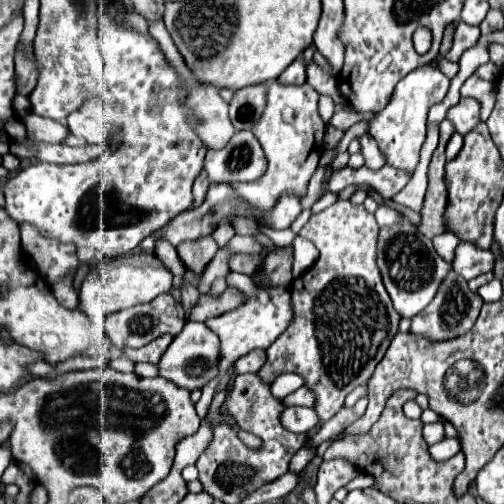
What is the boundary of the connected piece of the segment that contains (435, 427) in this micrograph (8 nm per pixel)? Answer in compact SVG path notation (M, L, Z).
M442 422L426 424L426 426L424 426L424 430L422 430L422 434L424 434L424 440L426 440L428 444L436 444L436 442L440 442L440 440L444 438L444 428L442 428Z

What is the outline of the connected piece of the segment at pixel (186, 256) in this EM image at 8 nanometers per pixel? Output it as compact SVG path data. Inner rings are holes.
M208 236L208 238L198 238L194 242L182 242L178 246L178 256L182 258L182 262L186 264L188 270L192 270L196 276L200 276L204 266L216 254L216 250L218 250L216 240L212 236Z

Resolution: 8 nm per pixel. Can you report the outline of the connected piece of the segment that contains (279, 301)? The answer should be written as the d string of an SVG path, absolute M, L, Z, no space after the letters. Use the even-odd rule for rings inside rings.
M230 272L226 276L226 282L228 286L234 286L238 288L244 296L246 296L246 302L244 306L232 310L232 312L226 312L222 316L216 316L216 318L210 318L206 322L206 326L220 338L220 360L218 360L218 376L212 378L212 382L208 382L204 388L202 388L202 396L196 404L196 410L200 416L206 414L206 410L210 408L212 404L212 398L216 394L216 388L220 384L220 380L224 378L224 374L228 372L228 368L238 360L242 358L244 354L248 354L250 350L254 348L262 348L266 350L284 330L286 326L290 324L292 320L292 310L290 310L290 288L288 286L280 286L280 288L270 288L270 290L258 290L250 276L244 276L244 274L238 274L238 272Z

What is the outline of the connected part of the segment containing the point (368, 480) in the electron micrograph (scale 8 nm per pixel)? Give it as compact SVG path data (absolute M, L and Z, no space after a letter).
M362 472L352 481L350 481L349 484L346 485L346 489L348 491L351 491L357 488L366 489L369 487L373 487L373 485L374 485L374 478L372 478L372 476L370 476L369 474L365 474L365 472Z

